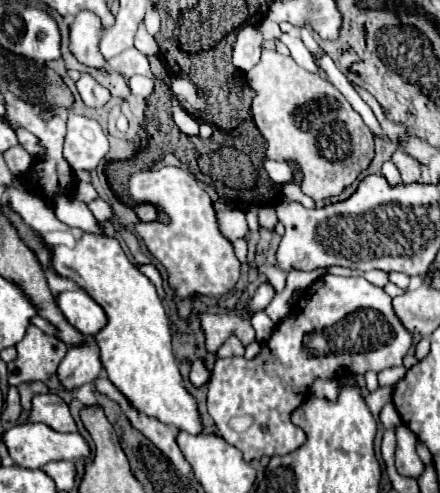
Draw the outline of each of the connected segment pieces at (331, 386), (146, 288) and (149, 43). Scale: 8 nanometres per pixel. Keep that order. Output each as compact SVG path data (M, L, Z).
M317 378L310 387L312 395L319 398L326 398L335 402L340 392L338 379L321 379Z
M84 234L74 248L68 246L54 246L54 270L80 284L104 310L108 316L108 324L96 334L98 346L100 346L100 358L102 366L108 372L108 380L116 386L118 392L126 396L126 400L136 408L138 412L160 420L162 424L172 424L178 430L184 430L188 434L200 434L202 432L202 418L198 412L196 398L184 388L184 380L176 362L176 354L172 350L172 330L166 316L166 310L156 294L154 284L126 258L124 250L120 248L116 238L106 236L94 236Z
M144 22L139 26L135 48L146 56L158 56L159 54L157 42L155 38L147 32Z

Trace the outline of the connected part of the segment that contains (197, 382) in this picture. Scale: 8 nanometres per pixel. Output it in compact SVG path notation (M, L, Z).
M196 360L196 362L192 364L190 380L192 380L192 384L194 384L194 386L202 386L202 384L206 384L206 382L210 380L210 372L204 368L202 360Z

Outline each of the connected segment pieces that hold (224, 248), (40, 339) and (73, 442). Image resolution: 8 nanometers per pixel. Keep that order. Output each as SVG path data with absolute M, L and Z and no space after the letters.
M174 166L136 172L130 178L128 190L134 200L160 206L170 218L168 224L140 222L136 232L154 254L154 258L168 268L170 284L176 290L176 302L182 316L192 312L190 298L194 294L222 296L234 288L240 276L240 262L234 256L232 244L218 230L210 196L198 186L198 180L192 174Z
M30 326L26 336L16 344L18 358L8 364L8 382L18 386L22 382L42 380L46 382L56 374L60 360L66 356L68 348L62 340L48 336L36 326Z
M36 422L18 424L18 426L10 428L4 434L4 444L8 446L8 452L14 458L14 462L22 468L42 468L44 464L54 462L54 460L78 460L78 458L90 456L90 446L86 444L86 440L80 432L62 434L62 432L48 428L46 424L36 424Z

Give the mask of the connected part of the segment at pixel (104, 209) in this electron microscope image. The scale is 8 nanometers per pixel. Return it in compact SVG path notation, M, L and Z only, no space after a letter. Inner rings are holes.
M96 198L94 202L90 202L88 208L90 208L90 212L94 214L94 218L98 222L104 222L104 220L110 220L112 218L112 210L110 210L110 206L102 198Z

